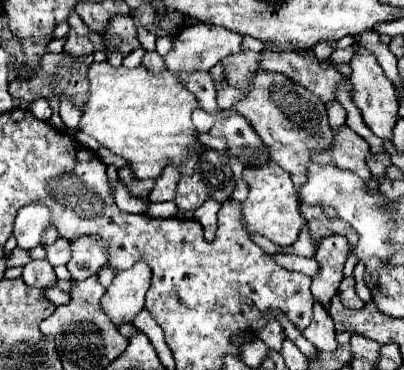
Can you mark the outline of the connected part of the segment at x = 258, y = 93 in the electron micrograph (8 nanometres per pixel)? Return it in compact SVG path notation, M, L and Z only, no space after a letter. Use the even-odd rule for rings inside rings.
M260 70L250 82L248 98L238 102L234 108L248 118L254 132L268 146L270 158L292 174L292 182L300 194L300 186L304 186L308 178L306 172L310 154L326 150L328 142L332 142L332 130L324 104L320 104L320 100L310 90L298 86L288 76Z

